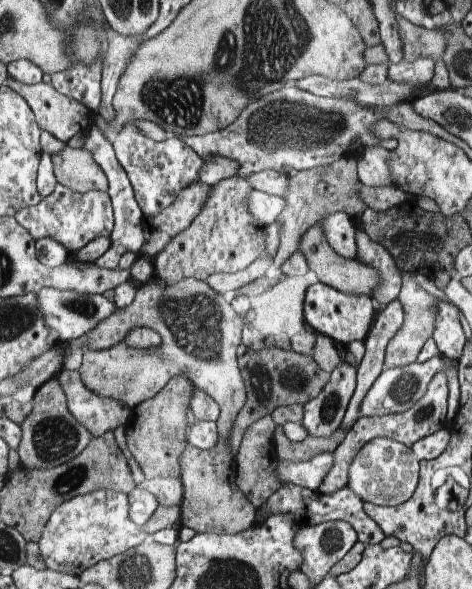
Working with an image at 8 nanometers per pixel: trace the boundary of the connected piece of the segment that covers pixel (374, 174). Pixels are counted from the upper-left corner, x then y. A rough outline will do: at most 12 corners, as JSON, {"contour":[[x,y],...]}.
{"contour":[[363,148],[357,158],[360,182],[369,187],[393,184],[391,152]]}

